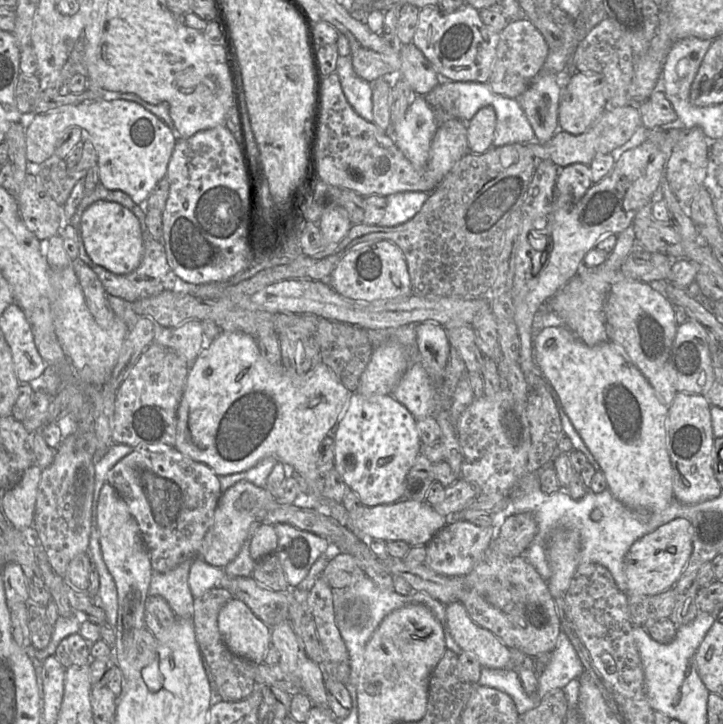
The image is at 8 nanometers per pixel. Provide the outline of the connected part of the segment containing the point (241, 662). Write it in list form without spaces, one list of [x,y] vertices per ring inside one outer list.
[[[222,587],[206,591],[201,597],[194,599],[192,622],[201,654],[211,671],[215,700],[235,702],[247,698],[252,693],[255,684],[256,664],[234,655],[220,634],[218,615],[222,607],[232,598],[233,595]]]

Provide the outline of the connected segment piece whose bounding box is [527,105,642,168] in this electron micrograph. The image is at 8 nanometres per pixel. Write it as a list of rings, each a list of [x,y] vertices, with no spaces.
[[[639,105],[607,108],[598,121],[582,134],[573,135],[558,130],[546,144],[530,142],[527,143],[527,147],[532,151],[533,156],[537,160],[550,159],[559,168],[574,163],[582,163],[589,166],[597,155],[611,154],[615,149],[623,146],[640,126],[642,126],[642,120]]]

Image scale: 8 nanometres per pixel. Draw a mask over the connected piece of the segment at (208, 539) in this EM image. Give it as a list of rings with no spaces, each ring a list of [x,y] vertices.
[[[289,465],[284,466],[284,485],[275,496],[266,488],[257,487],[248,481],[239,481],[222,493],[214,512],[213,523],[203,539],[199,557],[212,566],[224,569],[235,559],[248,536],[250,525],[259,521],[268,504],[294,504],[302,500],[302,487],[294,471]]]

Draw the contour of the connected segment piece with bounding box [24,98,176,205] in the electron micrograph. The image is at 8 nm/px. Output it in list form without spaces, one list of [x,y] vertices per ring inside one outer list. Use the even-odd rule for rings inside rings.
[[[121,98],[61,106],[27,117],[24,127],[28,162],[43,164],[50,159],[58,140],[72,126],[86,132],[97,152],[100,183],[106,189],[126,193],[135,204],[144,205],[158,181],[166,176],[176,144],[170,128],[140,104]]]

